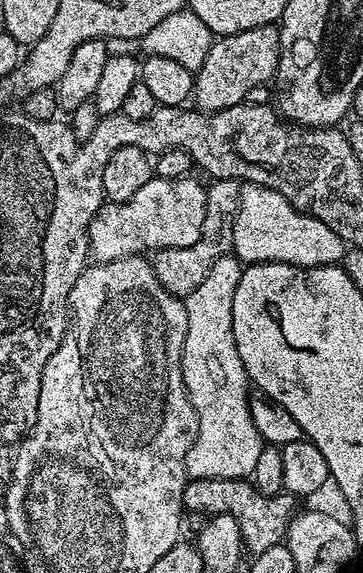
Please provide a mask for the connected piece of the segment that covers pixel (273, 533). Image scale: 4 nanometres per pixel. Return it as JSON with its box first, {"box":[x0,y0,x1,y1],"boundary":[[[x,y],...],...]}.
{"box":[184,479,293,556],"boundary":[[[188,479],[184,484],[184,506],[189,512],[201,511],[204,517],[229,515],[238,521],[240,537],[244,542],[243,550],[252,551],[253,556],[261,555],[266,549],[281,546],[284,533],[288,530],[288,521],[293,514],[293,496],[287,493],[279,495],[263,495],[258,493],[248,479]]]}

